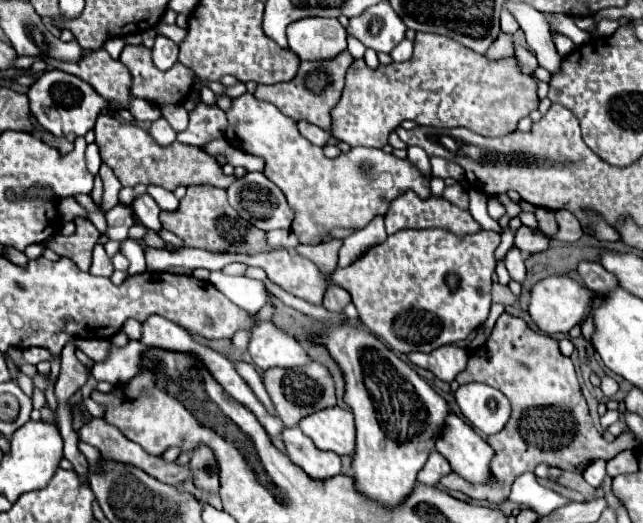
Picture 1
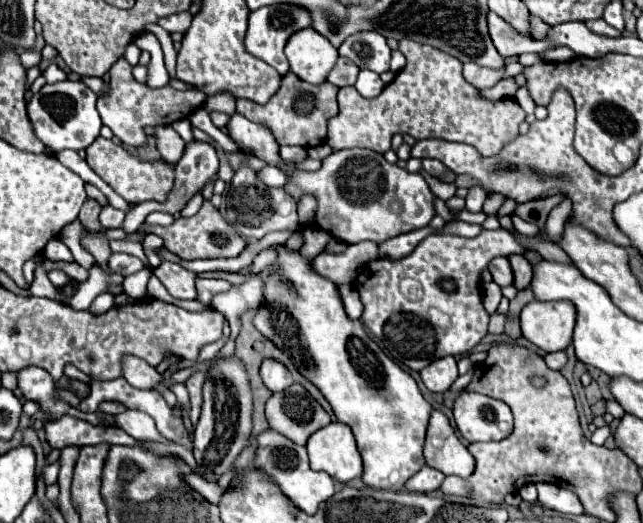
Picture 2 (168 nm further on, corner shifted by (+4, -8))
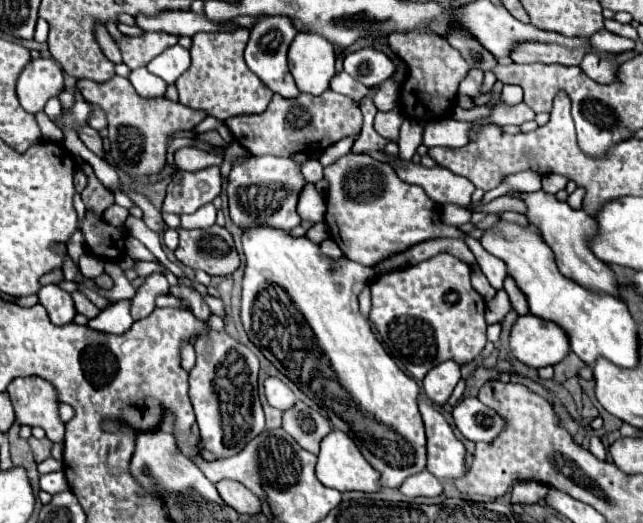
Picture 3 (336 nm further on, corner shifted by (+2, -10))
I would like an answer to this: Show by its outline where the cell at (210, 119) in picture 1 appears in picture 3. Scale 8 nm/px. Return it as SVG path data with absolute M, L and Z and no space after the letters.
M206 167L196 173L177 170L168 185L162 211L166 213L194 213L198 207L212 203L220 195L220 169Z

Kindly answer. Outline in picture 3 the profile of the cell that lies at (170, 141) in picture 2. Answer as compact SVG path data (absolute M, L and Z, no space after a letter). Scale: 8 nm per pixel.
M194 147L178 149L174 159L176 159L178 169L184 169L184 171L198 171L198 169L204 169L206 165L218 165L220 167L222 161L224 161L224 157L218 157L214 153L200 151L200 149L194 149Z

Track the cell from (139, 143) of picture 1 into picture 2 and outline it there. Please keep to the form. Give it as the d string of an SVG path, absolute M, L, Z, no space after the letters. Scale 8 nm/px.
M96 137L94 143L86 149L86 163L98 173L120 197L128 203L142 203L142 201L166 201L168 193L174 187L174 167L162 159L158 161L142 161L132 155L124 145L116 145L110 139Z

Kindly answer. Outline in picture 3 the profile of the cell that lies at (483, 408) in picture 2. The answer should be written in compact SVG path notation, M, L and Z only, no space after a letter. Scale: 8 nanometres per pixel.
M478 397L462 399L454 411L454 425L468 441L492 441L504 427L502 417L486 407Z

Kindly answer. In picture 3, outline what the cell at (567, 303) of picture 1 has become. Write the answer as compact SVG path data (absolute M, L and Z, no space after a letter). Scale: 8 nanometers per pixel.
M530 313L514 321L510 331L510 353L526 367L542 369L546 365L556 365L568 351L570 341L556 323L546 323Z

